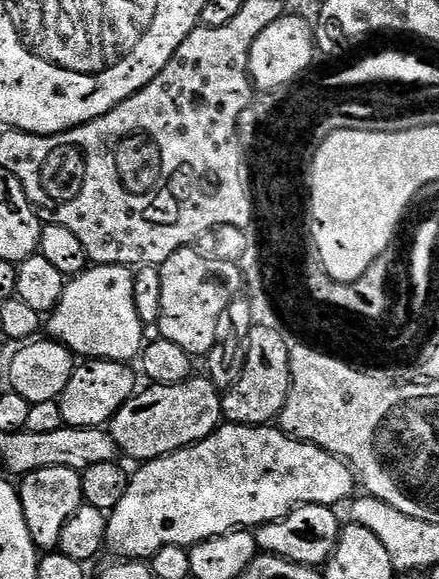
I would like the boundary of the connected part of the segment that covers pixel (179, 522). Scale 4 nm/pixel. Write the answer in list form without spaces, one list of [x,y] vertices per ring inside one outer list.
[[[224,424],[213,432],[209,438],[196,442],[192,446],[186,446],[182,450],[176,450],[172,454],[166,454],[163,458],[153,458],[151,462],[145,462],[139,467],[137,474],[131,475],[126,496],[118,500],[116,507],[108,514],[108,541],[106,543],[109,551],[116,553],[115,557],[120,560],[150,560],[162,548],[167,546],[187,546],[189,548],[197,542],[205,542],[207,538],[217,538],[219,534],[228,534],[237,528],[259,528],[268,522],[276,522],[291,514],[299,506],[331,506],[339,507],[339,502],[347,503],[353,497],[352,482],[354,486],[354,471],[343,458],[326,452],[309,442],[300,442],[285,434],[283,430],[275,425],[266,426],[238,426],[235,424]]]

